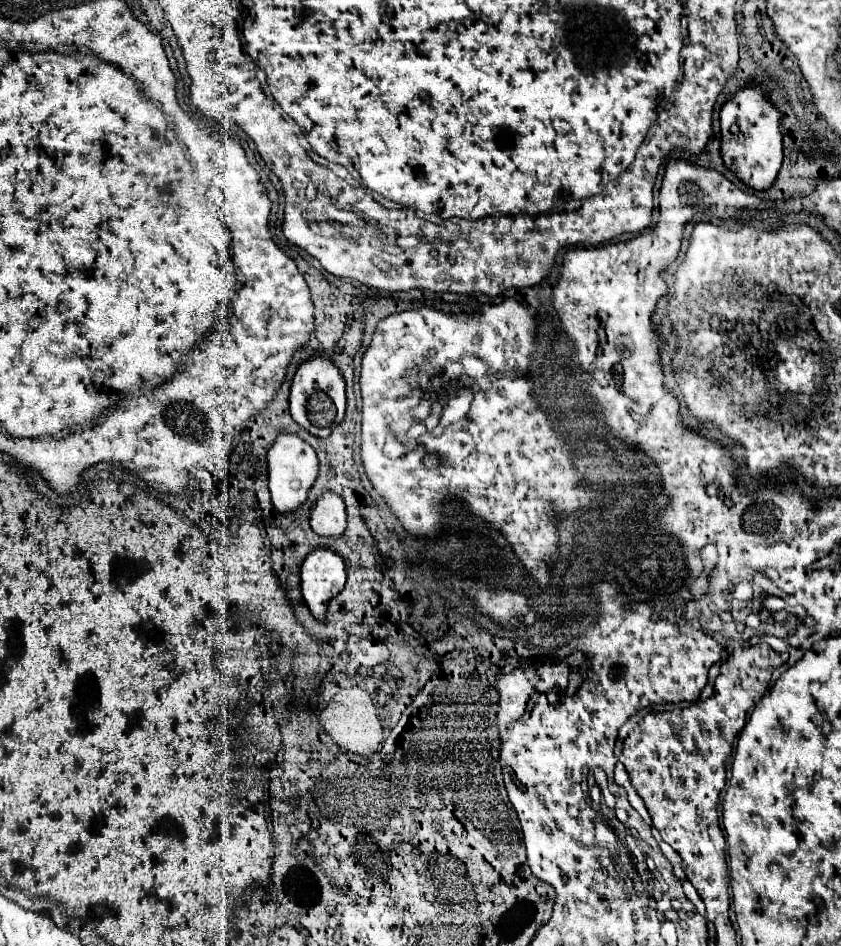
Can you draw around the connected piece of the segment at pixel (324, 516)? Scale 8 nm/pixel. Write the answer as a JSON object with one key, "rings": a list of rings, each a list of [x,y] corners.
{"rings":[[[326,491],[312,507],[310,525],[320,537],[342,537],[346,531],[344,503],[332,491]]]}

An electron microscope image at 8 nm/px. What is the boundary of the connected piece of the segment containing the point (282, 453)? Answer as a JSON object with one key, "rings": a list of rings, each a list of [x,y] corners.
{"rings":[[[278,435],[276,443],[268,451],[268,479],[270,479],[270,495],[272,503],[280,513],[292,513],[310,495],[310,487],[318,477],[318,459],[312,447],[304,443],[296,435]]]}

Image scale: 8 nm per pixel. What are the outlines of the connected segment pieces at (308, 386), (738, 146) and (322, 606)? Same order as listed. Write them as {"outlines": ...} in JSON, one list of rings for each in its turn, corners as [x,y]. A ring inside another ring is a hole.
{"outlines":[[[[314,355],[312,359],[308,359],[306,363],[302,363],[302,365],[298,367],[298,371],[296,371],[296,375],[294,375],[294,381],[292,381],[292,387],[290,387],[289,409],[292,419],[294,419],[300,427],[304,427],[308,433],[312,433],[312,435],[316,435],[316,437],[328,437],[328,435],[332,433],[332,429],[340,425],[340,421],[342,421],[342,417],[344,417],[344,407],[346,407],[344,377],[342,377],[342,373],[338,371],[338,367],[336,367],[328,357],[324,357],[324,355]],[[320,391],[326,393],[326,395],[332,399],[334,407],[336,407],[336,419],[334,419],[334,423],[332,423],[330,427],[324,427],[324,429],[312,425],[312,423],[308,421],[308,413],[306,413],[306,403],[308,403],[308,399],[310,399],[314,393],[320,393]]],[[[746,85],[722,107],[720,125],[722,125],[720,155],[724,165],[744,185],[756,191],[770,189],[782,165],[780,111],[764,97],[764,91],[758,85]]],[[[330,549],[312,551],[302,565],[302,595],[310,613],[322,621],[326,617],[326,607],[332,597],[336,597],[346,583],[346,565]]]]}

